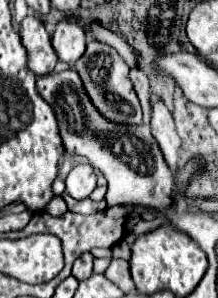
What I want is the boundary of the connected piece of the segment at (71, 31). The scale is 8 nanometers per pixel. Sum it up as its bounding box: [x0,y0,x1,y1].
[51,21,85,65]

